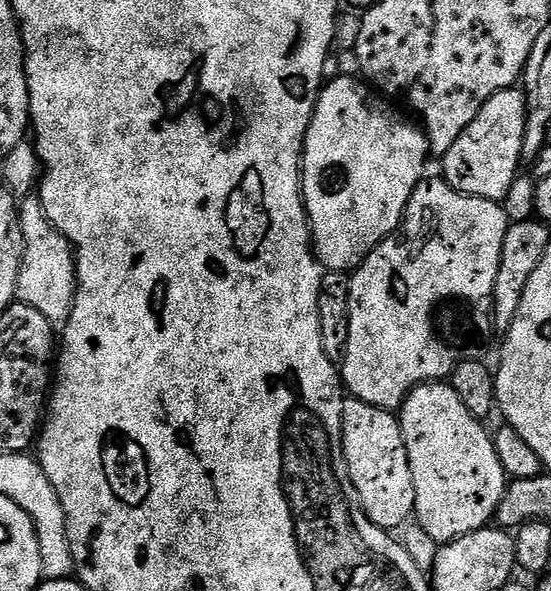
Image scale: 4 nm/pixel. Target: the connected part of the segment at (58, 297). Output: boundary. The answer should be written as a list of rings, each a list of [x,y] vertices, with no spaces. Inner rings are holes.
[[[37,196],[22,198],[18,207],[20,229],[24,232],[24,260],[20,264],[20,280],[18,281],[17,301],[28,304],[49,320],[55,328],[65,327],[66,321],[74,307],[74,293],[78,291],[78,273],[74,267],[74,247],[54,225],[46,218],[42,202]]]

